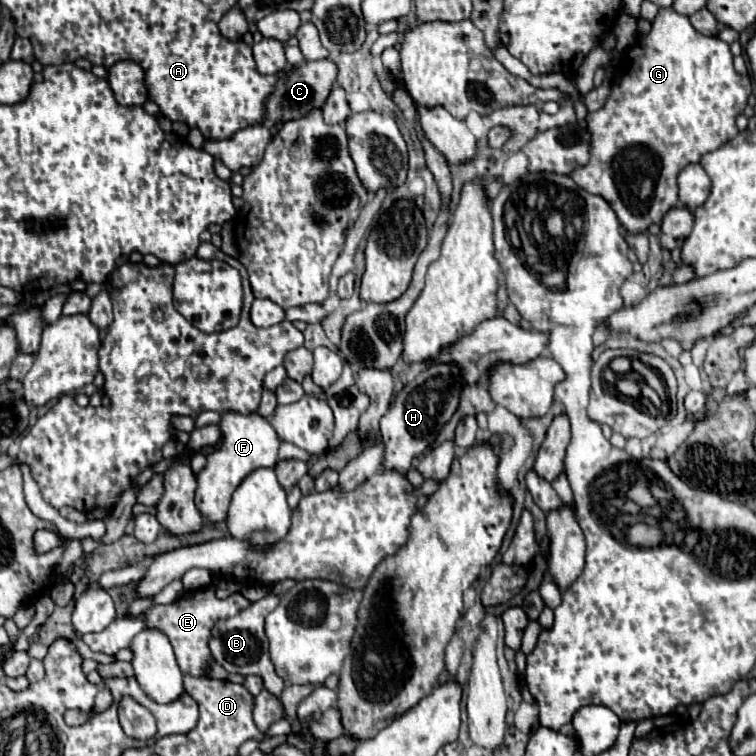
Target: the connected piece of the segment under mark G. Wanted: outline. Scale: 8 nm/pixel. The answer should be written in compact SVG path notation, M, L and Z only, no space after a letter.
M661 8L657 18L653 20L651 24L651 32L647 36L641 36L619 60L617 68L615 68L615 76L611 80L611 92L609 92L609 98L605 102L605 106L597 112L589 112L587 114L587 130L591 134L591 146L589 146L589 152L591 152L591 158L585 166L579 166L577 170L573 170L569 176L573 178L573 182L577 182L577 186L581 186L583 190L591 192L591 194L599 194L603 196L615 210L621 226L633 234L639 234L639 232L647 232L647 228L651 224L661 224L663 216L667 210L671 210L673 206L679 204L679 190L677 190L677 174L687 166L687 164L693 164L693 162L699 162L701 156L705 156L707 152L719 148L723 142L727 142L729 138L733 138L739 130L735 126L735 118L737 114L741 114L747 106L747 98L751 94L751 82L749 82L749 76L743 76L739 72L735 72L733 68L733 54L729 50L729 44L719 40L717 36L705 36L701 32L697 32L689 18L683 16L683 14L677 14L673 8Z

